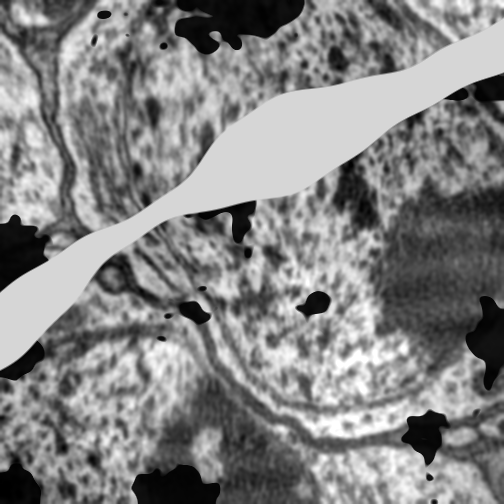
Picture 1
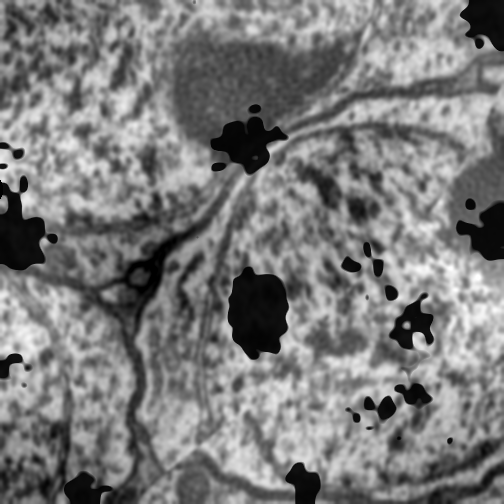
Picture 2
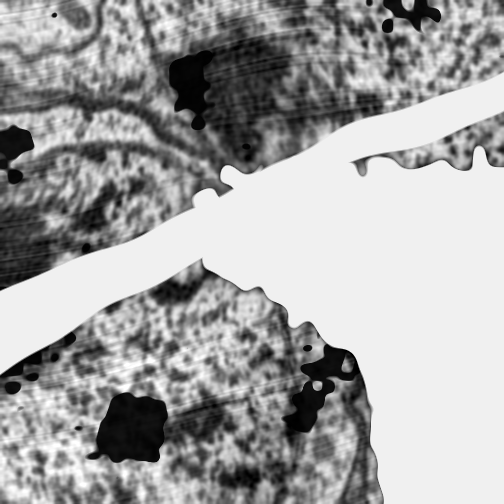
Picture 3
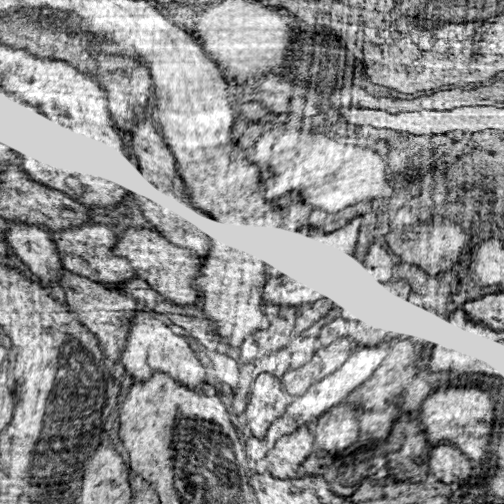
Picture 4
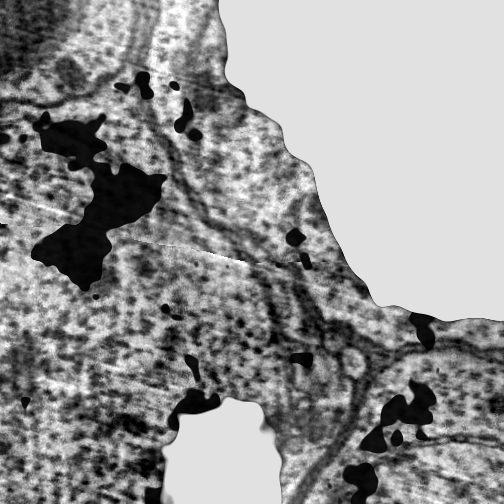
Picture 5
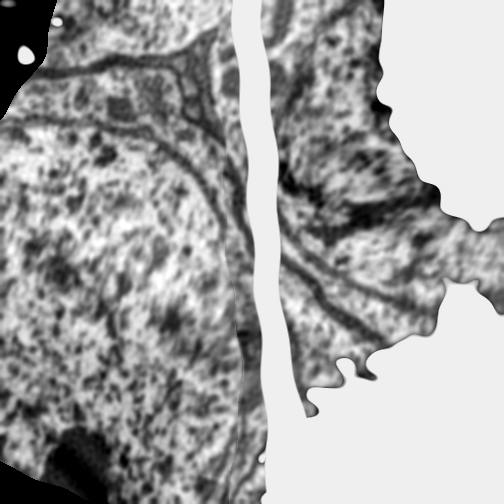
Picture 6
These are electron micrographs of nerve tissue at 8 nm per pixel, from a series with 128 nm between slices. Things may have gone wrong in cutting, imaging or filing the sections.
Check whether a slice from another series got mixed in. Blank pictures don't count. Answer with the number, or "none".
4

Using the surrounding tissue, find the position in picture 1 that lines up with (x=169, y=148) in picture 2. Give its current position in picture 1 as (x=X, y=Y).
(x=160, y=412)

